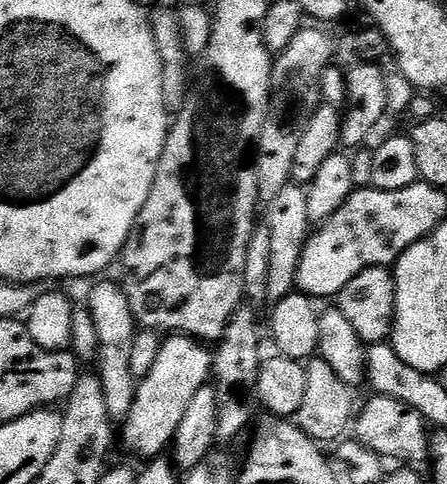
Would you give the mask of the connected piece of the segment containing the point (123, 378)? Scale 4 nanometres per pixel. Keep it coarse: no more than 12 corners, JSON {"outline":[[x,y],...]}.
{"outline":[[98,283],[86,302],[98,327],[106,408],[123,420],[138,380],[130,348],[138,329],[123,285]]}

